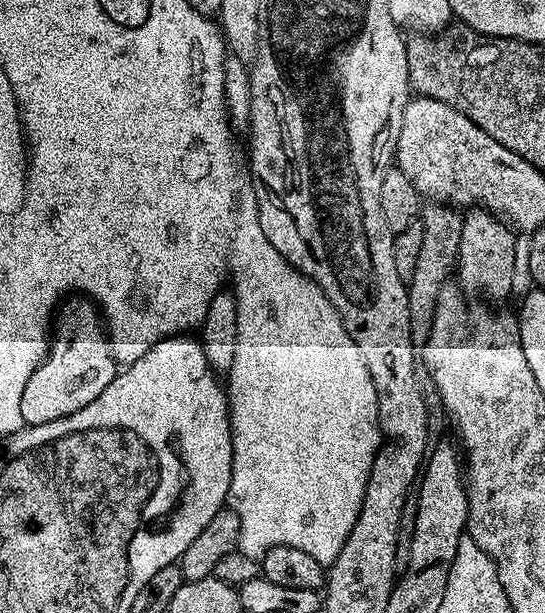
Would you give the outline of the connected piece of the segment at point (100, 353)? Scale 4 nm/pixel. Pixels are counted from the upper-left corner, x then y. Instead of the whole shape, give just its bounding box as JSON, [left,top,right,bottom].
[17,330,119,426]

